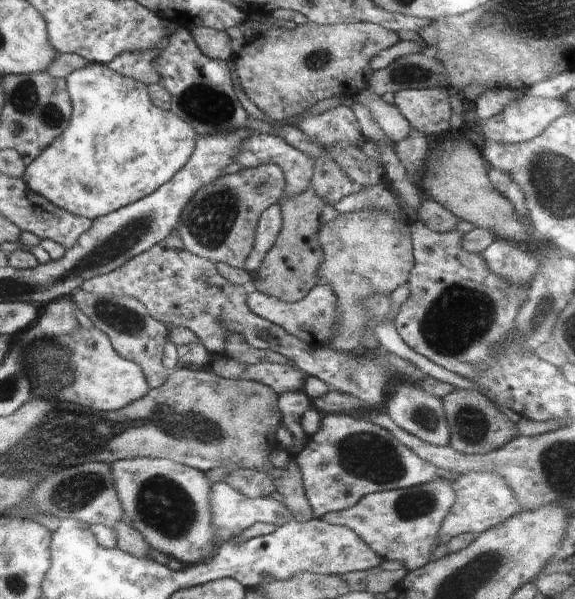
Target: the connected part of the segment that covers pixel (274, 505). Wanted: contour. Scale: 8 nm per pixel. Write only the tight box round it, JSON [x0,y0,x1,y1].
[209,483,293,550]

